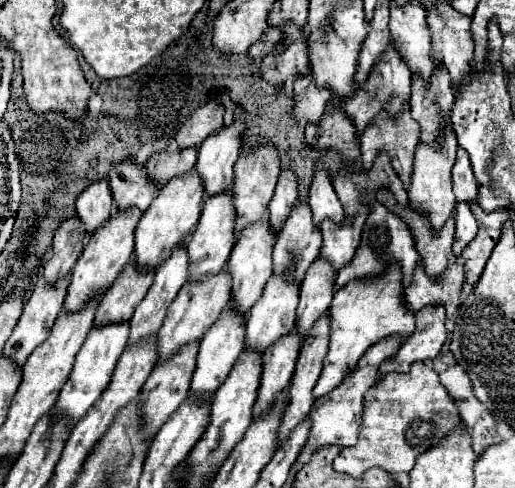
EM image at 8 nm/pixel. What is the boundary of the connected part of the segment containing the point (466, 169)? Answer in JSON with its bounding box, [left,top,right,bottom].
[452,148,478,202]

